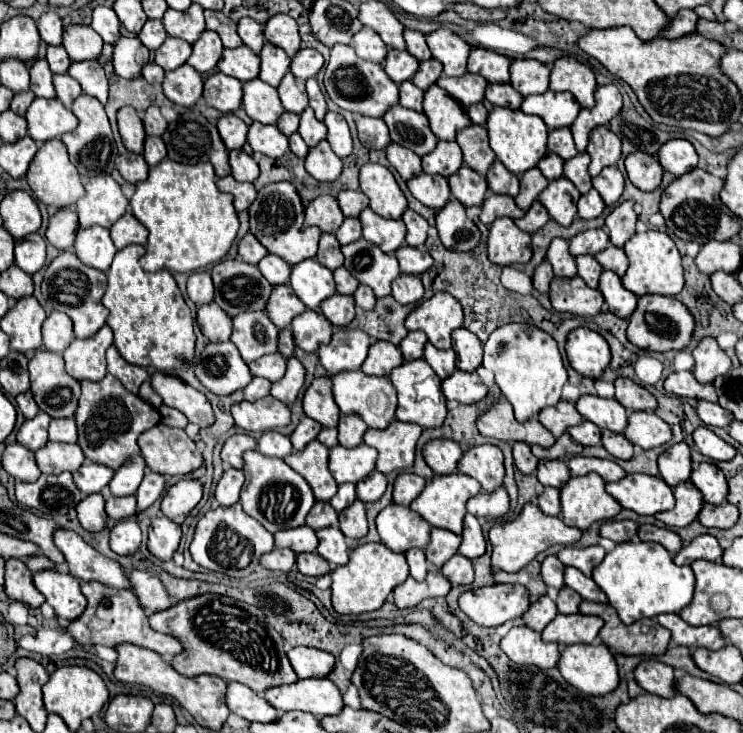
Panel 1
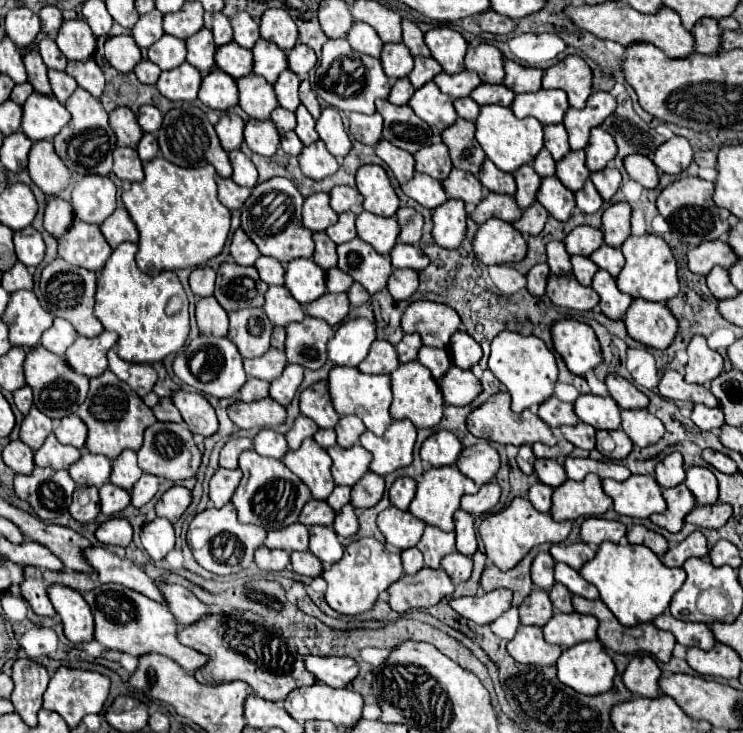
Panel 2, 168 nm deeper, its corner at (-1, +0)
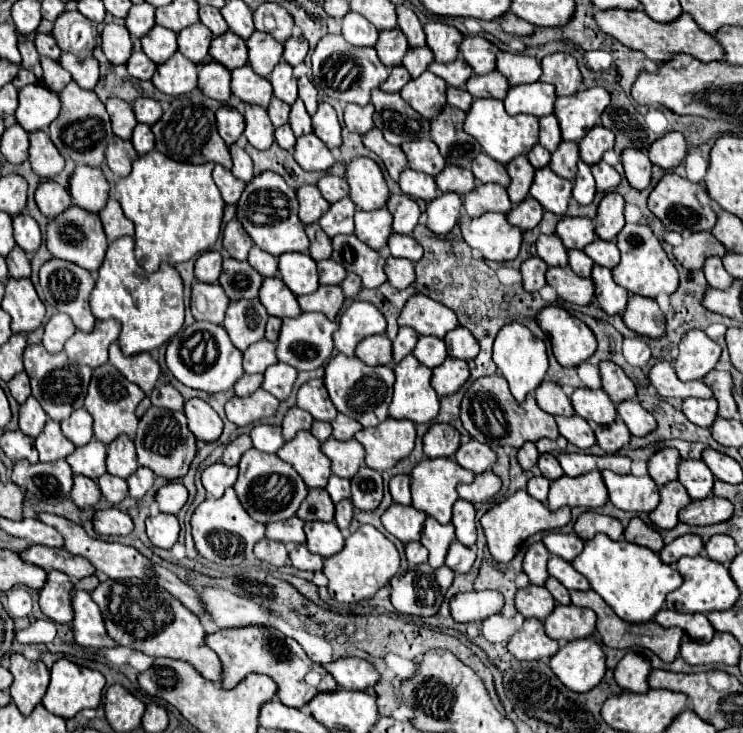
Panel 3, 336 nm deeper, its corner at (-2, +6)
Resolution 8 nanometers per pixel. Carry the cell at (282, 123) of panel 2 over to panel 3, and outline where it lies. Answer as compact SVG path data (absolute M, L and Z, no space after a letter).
M279 98L271 100L267 112L269 112L269 118L271 118L271 122L273 122L275 128L287 124L287 120L289 120L289 104L283 104Z

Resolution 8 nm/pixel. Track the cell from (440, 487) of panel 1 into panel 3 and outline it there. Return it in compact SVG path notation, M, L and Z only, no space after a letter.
M425 458L419 462L413 472L411 472L411 494L413 494L413 508L423 510L427 516L435 518L439 524L449 524L451 522L451 508L457 496L457 484L461 482L473 482L475 474L461 468L453 458Z

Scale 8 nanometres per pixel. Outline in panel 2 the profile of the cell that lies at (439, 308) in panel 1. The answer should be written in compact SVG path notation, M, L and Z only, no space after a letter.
M428 300L412 302L402 316L402 330L406 334L418 332L422 342L432 348L446 348L458 326L460 316L456 310Z

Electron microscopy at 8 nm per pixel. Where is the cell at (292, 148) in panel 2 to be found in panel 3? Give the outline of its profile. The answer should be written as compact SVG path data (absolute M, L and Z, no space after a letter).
M285 124L283 128L277 128L277 130L275 130L275 142L277 142L281 148L285 148L285 150L293 150L293 148L295 148L297 138L295 138L295 134L293 134L293 130L291 130L289 124Z

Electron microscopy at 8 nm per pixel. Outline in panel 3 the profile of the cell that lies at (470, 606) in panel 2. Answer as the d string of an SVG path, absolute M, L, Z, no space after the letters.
M495 590L467 592L457 594L449 602L451 616L457 622L479 622L493 614L499 614L503 608L503 596Z

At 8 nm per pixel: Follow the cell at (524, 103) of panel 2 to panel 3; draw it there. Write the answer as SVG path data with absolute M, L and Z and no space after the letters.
M533 82L527 86L513 86L505 96L505 110L515 114L533 114L537 118L553 114L555 106L555 88L553 84Z

